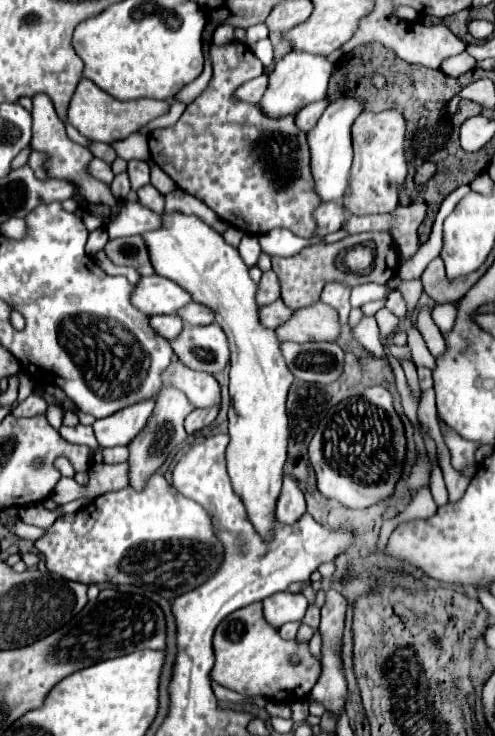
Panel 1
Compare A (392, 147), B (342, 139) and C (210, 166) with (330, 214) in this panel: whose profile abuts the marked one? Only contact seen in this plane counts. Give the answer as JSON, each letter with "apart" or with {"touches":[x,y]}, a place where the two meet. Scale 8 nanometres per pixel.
{"A":{"touches":[344,208]},"B":{"touches":[330,201]},"C":{"touches":[314,219]}}

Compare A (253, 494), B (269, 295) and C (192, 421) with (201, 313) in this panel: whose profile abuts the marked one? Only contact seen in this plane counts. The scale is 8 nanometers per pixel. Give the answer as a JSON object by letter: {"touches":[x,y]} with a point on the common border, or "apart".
{"A":{"touches":[208,307]},"B":"apart","C":"apart"}

